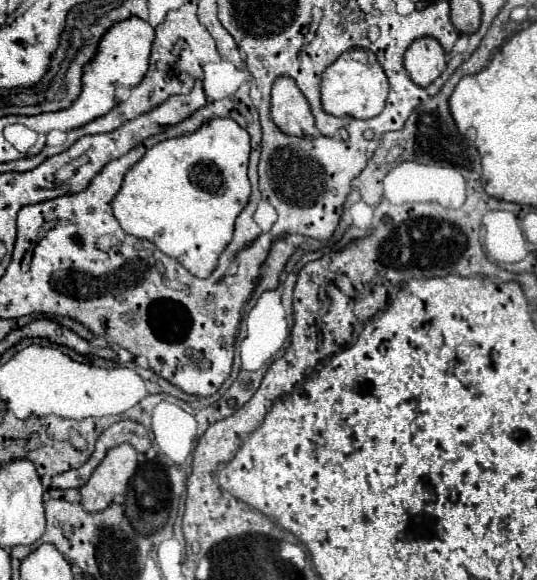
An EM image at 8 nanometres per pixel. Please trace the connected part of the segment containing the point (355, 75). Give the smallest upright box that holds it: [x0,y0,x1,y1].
[321,49,389,119]

